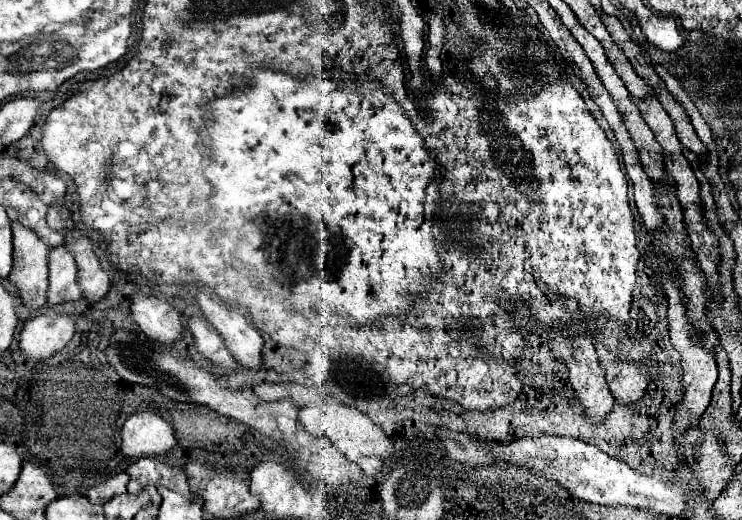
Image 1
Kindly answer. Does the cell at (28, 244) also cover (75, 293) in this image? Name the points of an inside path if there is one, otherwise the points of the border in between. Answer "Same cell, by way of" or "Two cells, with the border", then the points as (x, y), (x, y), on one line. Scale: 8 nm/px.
Two cells, with the border (46, 306), (46, 293), (48, 288), (49, 275), (47, 258), (50, 249)

